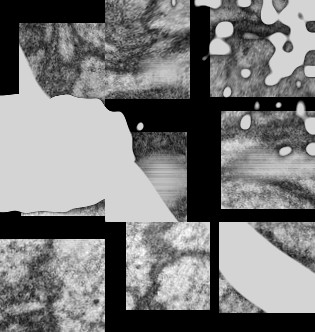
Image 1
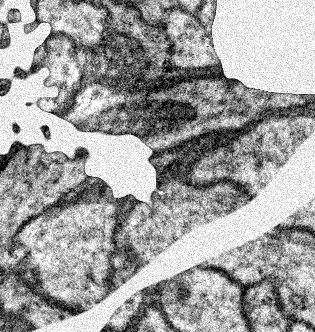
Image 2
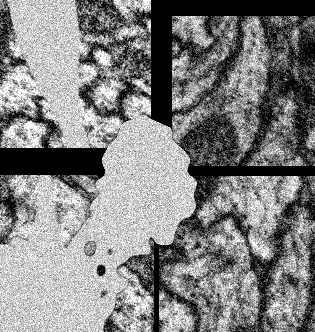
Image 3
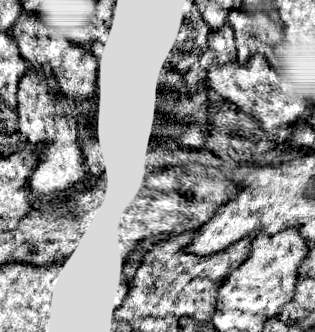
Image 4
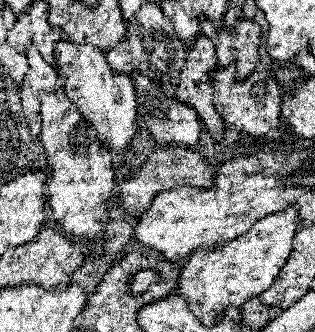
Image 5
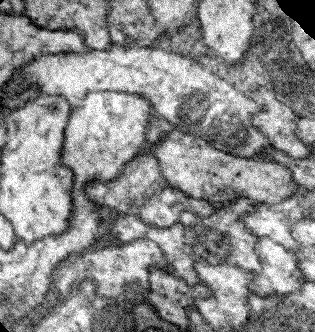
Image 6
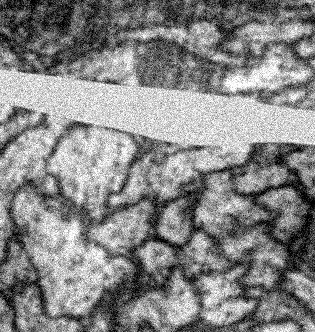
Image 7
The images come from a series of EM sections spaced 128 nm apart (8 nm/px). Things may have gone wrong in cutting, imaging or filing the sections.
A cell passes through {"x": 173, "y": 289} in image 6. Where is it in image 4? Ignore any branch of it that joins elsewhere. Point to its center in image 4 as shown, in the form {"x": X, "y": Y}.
{"x": 253, "y": 34}

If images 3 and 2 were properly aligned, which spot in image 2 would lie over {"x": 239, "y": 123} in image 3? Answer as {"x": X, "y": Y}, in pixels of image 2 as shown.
{"x": 264, "y": 136}

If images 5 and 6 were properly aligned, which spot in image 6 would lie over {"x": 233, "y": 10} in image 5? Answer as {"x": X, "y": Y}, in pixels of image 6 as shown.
{"x": 210, "y": 331}

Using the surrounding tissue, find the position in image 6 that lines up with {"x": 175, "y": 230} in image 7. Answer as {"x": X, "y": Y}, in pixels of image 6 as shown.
{"x": 151, "y": 214}

